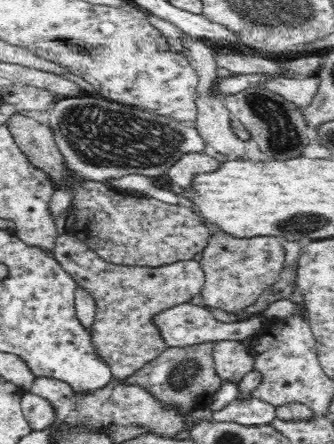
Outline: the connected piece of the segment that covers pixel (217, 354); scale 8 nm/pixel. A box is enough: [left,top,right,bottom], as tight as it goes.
[212,340,254,384]

